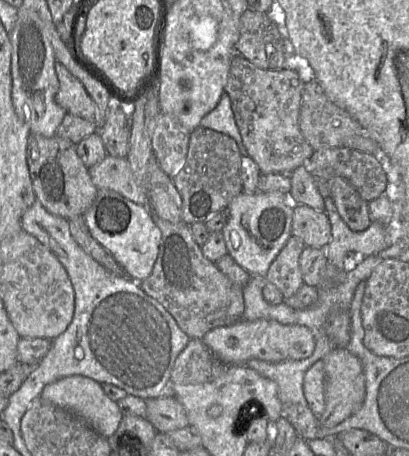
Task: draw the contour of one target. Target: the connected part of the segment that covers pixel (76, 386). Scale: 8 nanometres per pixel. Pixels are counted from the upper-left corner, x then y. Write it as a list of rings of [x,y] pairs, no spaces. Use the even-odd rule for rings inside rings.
[[[80,375],[61,378],[47,385],[40,398],[50,404],[67,409],[83,419],[92,429],[103,437],[109,438],[117,430],[123,414],[117,402],[111,400],[97,381]]]

